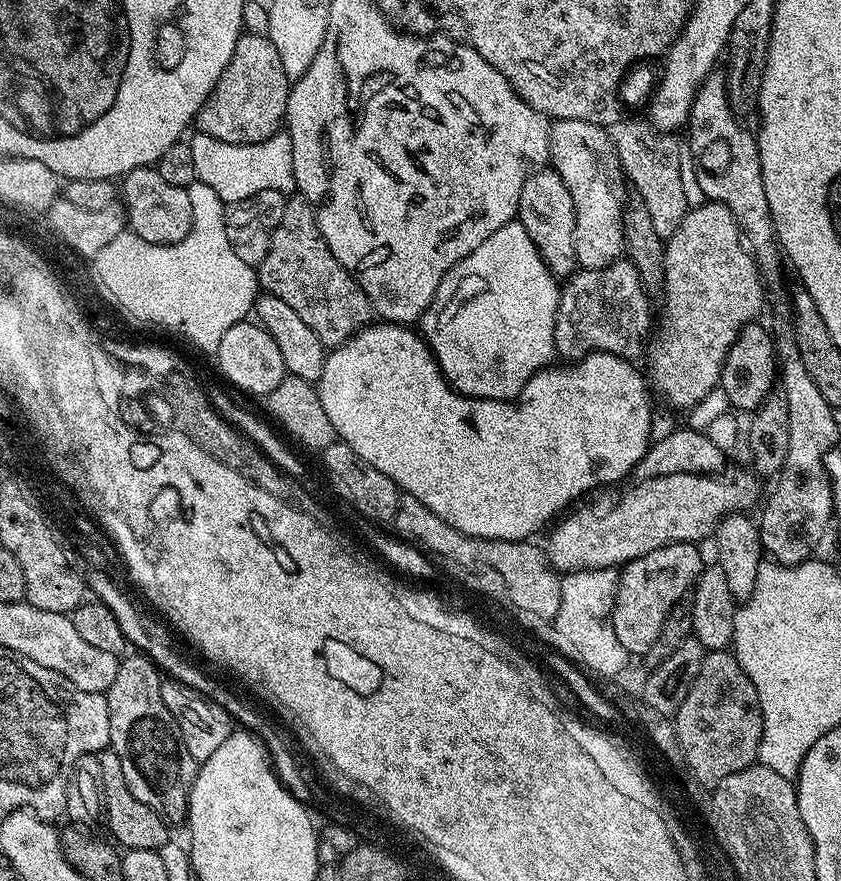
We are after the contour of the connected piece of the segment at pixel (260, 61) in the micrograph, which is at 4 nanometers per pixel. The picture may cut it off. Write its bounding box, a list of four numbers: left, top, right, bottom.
[194,34,290,144]

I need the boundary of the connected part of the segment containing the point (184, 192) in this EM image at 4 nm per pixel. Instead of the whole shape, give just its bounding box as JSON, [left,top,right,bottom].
[122,167,191,243]

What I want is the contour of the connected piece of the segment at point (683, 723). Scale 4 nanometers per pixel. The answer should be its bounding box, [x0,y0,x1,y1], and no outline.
[674,651,762,780]

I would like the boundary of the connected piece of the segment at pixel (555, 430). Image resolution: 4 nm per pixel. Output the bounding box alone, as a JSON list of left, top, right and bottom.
[318,322,654,540]

